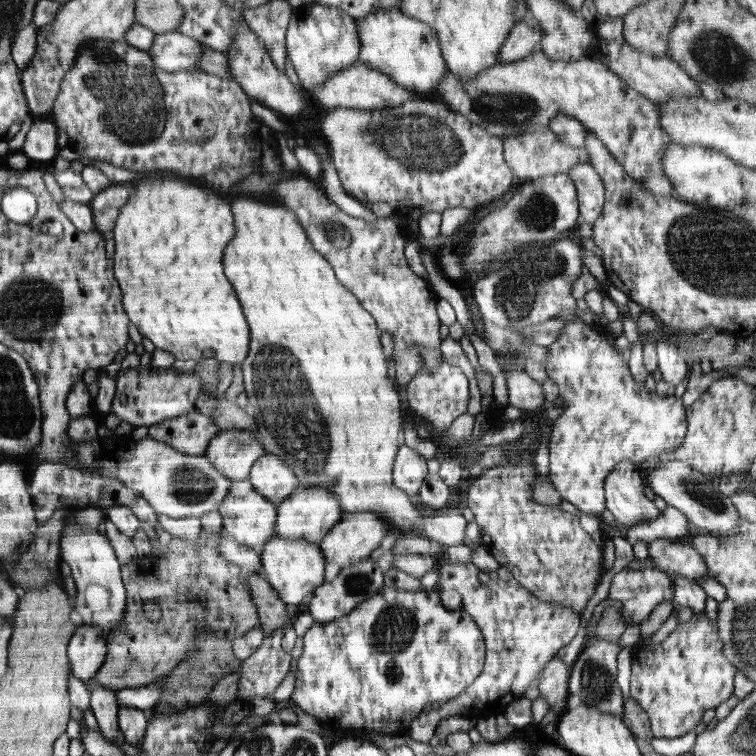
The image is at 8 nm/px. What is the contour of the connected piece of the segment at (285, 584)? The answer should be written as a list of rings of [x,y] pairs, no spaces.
[[[272,538],[259,551],[264,566],[263,577],[278,592],[280,600],[286,606],[297,605],[315,594],[315,590],[324,582],[324,552],[319,544],[308,540],[290,540],[290,538]]]

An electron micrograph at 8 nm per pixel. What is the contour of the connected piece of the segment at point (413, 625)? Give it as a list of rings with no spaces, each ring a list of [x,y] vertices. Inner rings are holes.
[[[384,586],[378,594],[371,596],[370,599],[360,603],[354,611],[340,619],[332,620],[331,623],[315,622],[312,628],[306,631],[306,635],[302,638],[304,641],[304,652],[298,660],[298,671],[296,676],[296,686],[292,692],[291,698],[294,699],[295,706],[304,711],[304,713],[312,715],[322,724],[326,724],[331,728],[372,728],[383,734],[398,734],[405,732],[410,728],[410,722],[414,722],[414,718],[420,716],[420,712],[439,702],[444,705],[448,700],[455,699],[470,684],[483,673],[485,664],[485,656],[487,648],[479,625],[472,619],[470,613],[463,610],[449,609],[441,600],[441,596],[436,591],[416,591],[406,592],[395,589],[394,587]]]

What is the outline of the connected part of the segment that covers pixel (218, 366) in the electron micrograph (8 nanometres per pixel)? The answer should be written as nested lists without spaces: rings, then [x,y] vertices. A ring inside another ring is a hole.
[[[202,359],[195,366],[194,372],[200,374],[203,388],[212,396],[224,398],[227,388],[232,383],[233,365],[229,362]]]

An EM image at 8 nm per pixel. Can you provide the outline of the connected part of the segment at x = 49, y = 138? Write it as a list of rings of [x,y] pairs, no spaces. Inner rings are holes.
[[[35,119],[26,134],[20,152],[30,160],[32,165],[52,161],[52,158],[58,154],[54,122]]]

